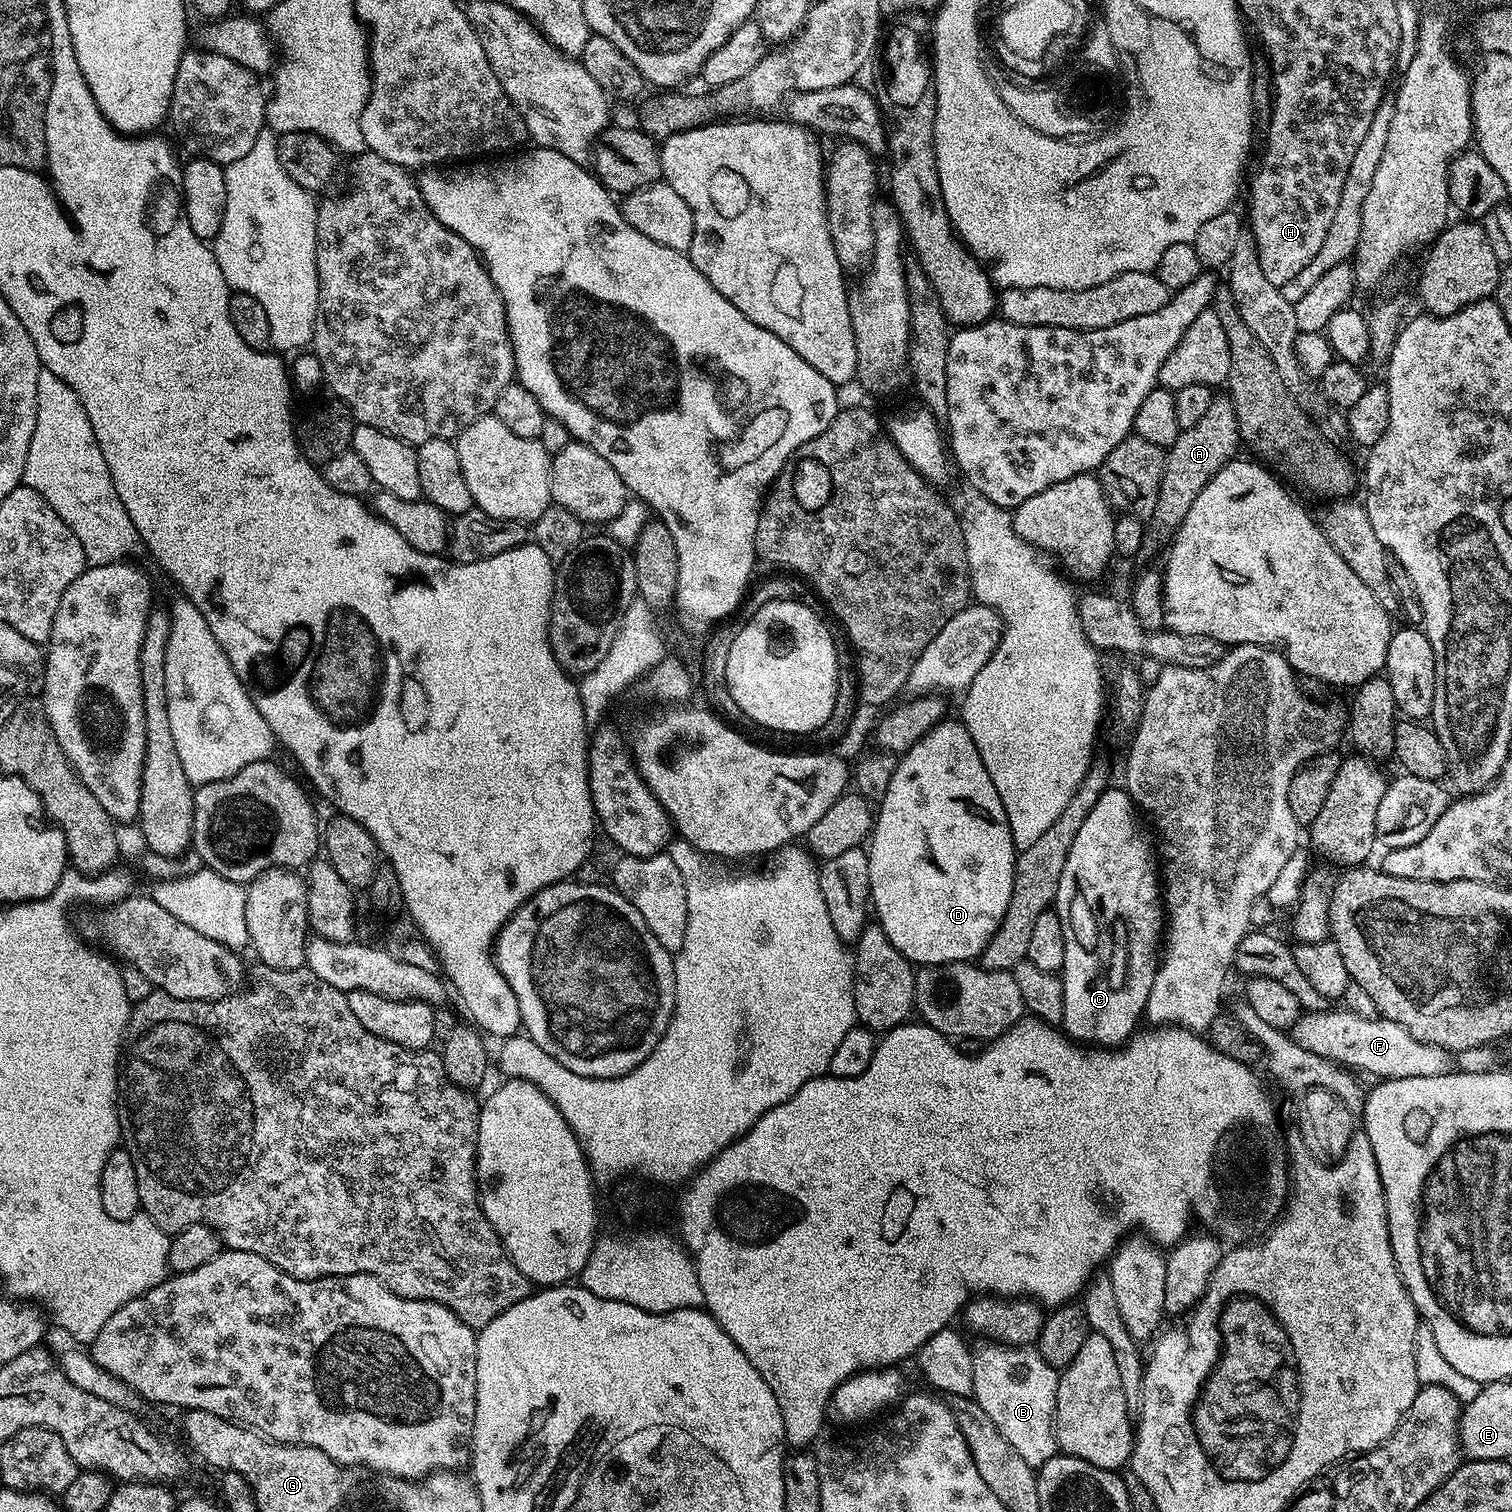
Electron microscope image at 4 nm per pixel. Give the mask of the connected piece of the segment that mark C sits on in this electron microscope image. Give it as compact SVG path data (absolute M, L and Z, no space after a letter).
M1109 787L1098 798L1075 835L1058 883L1054 911L1062 922L1066 938L1066 958L1062 969L1062 1028L1073 1041L1088 1046L1120 1046L1137 1031L1136 1023L1145 1015L1150 986L1154 986L1158 957L1162 952L1162 937L1166 932L1162 880L1158 875L1154 848L1148 845L1139 819L1138 809L1127 791L1123 787Z

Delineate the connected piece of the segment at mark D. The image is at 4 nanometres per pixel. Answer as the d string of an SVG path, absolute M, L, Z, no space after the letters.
M941 722L931 728L910 751L903 753L897 759L892 780L886 787L884 799L879 801L878 811L874 816L874 827L870 833L872 845L868 844L866 848L868 869L870 870L870 890L872 891L870 904L874 909L875 919L878 921L880 929L886 934L886 938L890 938L890 942L894 942L897 950L916 966L975 961L991 942L992 936L1002 922L1003 915L1006 914L1015 880L1018 849L1012 837L1010 822L1006 818L1006 810L1002 806L1002 798L998 798L998 790L994 790L994 782L974 746L974 738L970 738L966 726L962 722L948 723Z

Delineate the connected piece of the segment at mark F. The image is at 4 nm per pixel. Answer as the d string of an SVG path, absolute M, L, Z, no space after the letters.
M1347 1010L1304 1012L1290 1029L1290 1037L1302 1050L1310 1050L1349 1070L1361 1068L1375 1078L1434 1078L1453 1071L1453 1053L1442 1046L1423 1044L1402 1026L1383 1018L1358 1018Z

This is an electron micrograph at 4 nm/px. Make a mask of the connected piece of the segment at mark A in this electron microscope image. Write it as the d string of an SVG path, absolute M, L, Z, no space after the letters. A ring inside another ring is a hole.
M1217 395L1210 402L1210 410L1206 410L1206 418L1192 434L1181 431L1180 437L1173 442L1171 448L1174 454L1166 454L1164 458L1164 473L1158 490L1158 502L1154 506L1154 514L1150 517L1150 524L1158 531L1164 532L1167 528L1179 529L1183 524L1186 514L1190 514L1190 506L1194 506L1194 498L1202 494L1206 482L1218 474L1218 470L1225 468L1237 455L1236 447L1241 447L1240 427L1236 411L1231 399L1227 395ZM1222 426L1228 428L1222 430ZM1228 432L1228 434L1224 434Z

